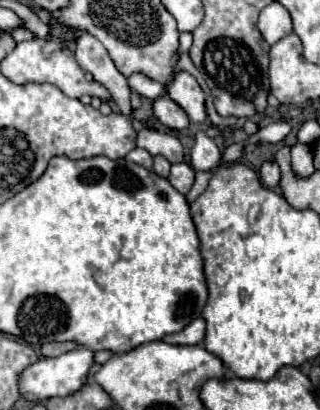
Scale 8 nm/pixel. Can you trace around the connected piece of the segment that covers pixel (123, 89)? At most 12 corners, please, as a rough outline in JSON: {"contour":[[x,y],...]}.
{"contour":[[90,33],[76,41],[76,61],[133,119],[130,87]]}

